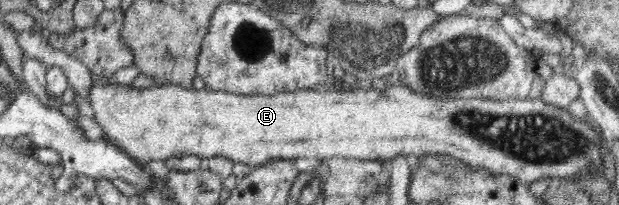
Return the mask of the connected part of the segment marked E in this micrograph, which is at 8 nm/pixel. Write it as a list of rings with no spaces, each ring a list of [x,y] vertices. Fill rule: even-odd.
[[[97,81],[90,88],[89,98],[87,99],[92,109],[94,110],[93,119],[100,124],[103,131],[104,138],[124,150],[132,159],[134,159],[140,166],[146,167],[150,161],[164,162],[170,157],[183,157],[186,155],[194,155],[201,157],[205,162],[210,158],[222,157],[231,160],[233,163],[246,163],[251,169],[258,167],[267,161],[273,159],[279,160],[296,160],[308,159],[308,157],[317,157],[318,159],[326,160],[330,157],[344,157],[360,161],[382,161],[383,159],[392,160],[396,155],[414,155],[414,157],[421,158],[426,154],[436,154],[438,156],[446,155],[458,159],[464,164],[468,164],[472,170],[486,170],[492,178],[496,174],[506,174],[516,178],[524,185],[530,187],[533,181],[541,180],[542,178],[557,179],[558,177],[574,177],[576,175],[583,175],[588,167],[592,169],[595,167],[599,172],[603,173],[603,165],[600,160],[600,143],[602,138],[590,128],[587,122],[579,120],[572,116],[564,108],[554,107],[544,103],[540,98],[529,99],[526,96],[521,98],[504,101],[496,101],[491,98],[438,98],[418,93],[404,84],[397,82],[394,85],[388,85],[386,90],[341,90],[340,88],[327,87],[320,91],[312,89],[302,89],[298,92],[282,91],[276,95],[236,95],[228,92],[214,91],[210,89],[196,90],[188,89],[184,86],[166,84],[166,85],[152,85],[150,88],[137,89],[134,86],[118,85],[113,82]]]

